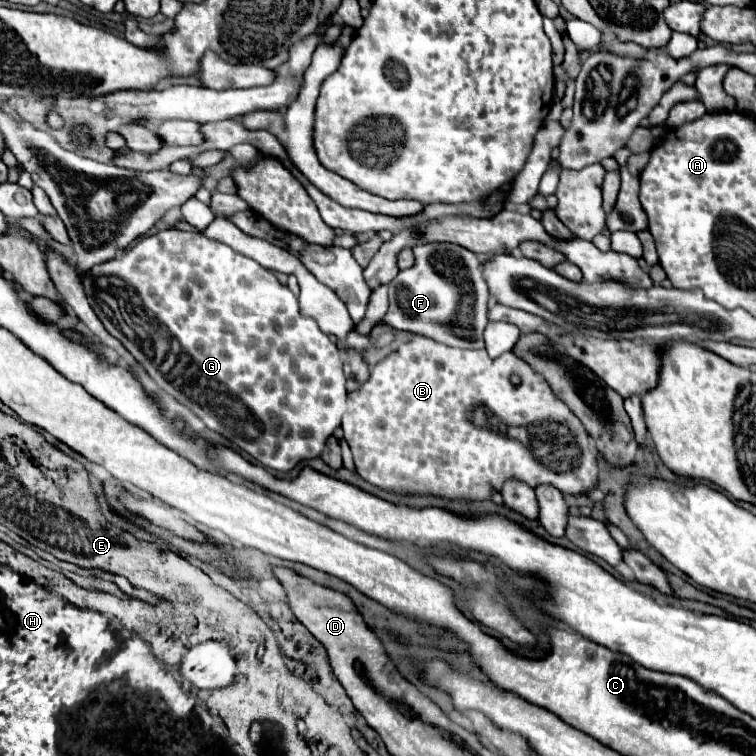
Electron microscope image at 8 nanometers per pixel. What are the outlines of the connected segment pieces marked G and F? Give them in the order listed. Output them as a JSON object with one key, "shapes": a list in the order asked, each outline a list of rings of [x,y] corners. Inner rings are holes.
{"shapes":[[[[162,230],[158,234],[152,234],[152,236],[146,236],[146,238],[138,240],[136,246],[132,246],[122,258],[114,258],[114,260],[96,264],[90,272],[80,274],[80,280],[82,280],[88,304],[92,306],[92,310],[96,312],[100,322],[146,368],[146,372],[158,384],[158,388],[162,392],[170,394],[180,404],[188,406],[210,430],[218,432],[220,436],[224,436],[232,444],[236,444],[240,450],[248,452],[264,468],[272,468],[272,470],[278,470],[278,472],[290,472],[302,460],[318,458],[324,450],[326,440],[340,426],[340,420],[346,412],[346,392],[344,392],[346,390],[346,378],[344,378],[344,372],[342,372],[342,358],[340,358],[340,352],[338,352],[336,344],[330,342],[330,338],[318,328],[314,318],[308,318],[308,316],[300,314],[298,298],[288,290],[288,286],[282,286],[278,282],[278,278],[274,276],[272,270],[266,270],[256,260],[234,252],[230,246],[226,246],[222,242],[210,240],[200,232]],[[218,396],[224,398],[224,400],[232,398],[236,402],[236,404],[232,404],[234,414],[228,412],[226,404],[218,404]]],[[[450,244],[414,246],[416,262],[408,270],[400,270],[388,284],[388,312],[376,324],[386,324],[394,330],[406,330],[446,346],[484,348],[482,332],[488,324],[486,302],[488,286],[482,276],[482,266],[476,254]]]]}

